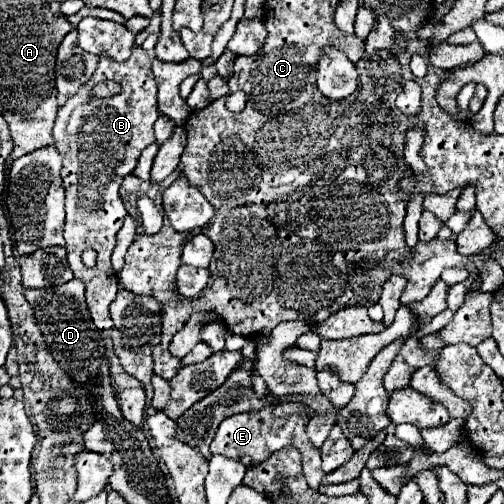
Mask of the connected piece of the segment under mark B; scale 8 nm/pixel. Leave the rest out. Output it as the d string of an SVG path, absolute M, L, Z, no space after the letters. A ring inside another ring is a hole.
M138 44L132 46L132 56L124 62L116 62L116 60L108 60L108 56L100 56L100 62L98 62L98 68L96 68L92 80L88 80L80 88L80 92L76 96L72 96L58 110L56 124L52 130L54 132L54 146L58 148L58 152L64 158L64 166L62 166L62 180L64 180L64 190L66 190L64 240L66 240L68 264L70 264L70 270L74 272L74 278L78 278L86 284L86 304L88 304L90 316L92 316L98 330L112 328L112 318L110 318L108 306L112 304L112 300L116 298L116 292L118 292L118 278L110 266L110 256L112 256L112 250L116 244L116 234L122 228L122 222L126 218L126 208L124 208L124 202L120 198L118 188L120 188L122 178L126 174L132 174L132 170L136 168L140 152L150 142L156 142L154 122L158 120L160 112L158 112L158 104L156 104L156 82L154 82L152 70L150 70L152 60L154 60L154 52L144 50ZM106 80L114 80L120 86L120 92L114 96L106 96L106 98L92 96L94 86L100 82L106 82ZM86 248L92 248L96 252L96 266L94 268L86 268L82 262L82 252Z

